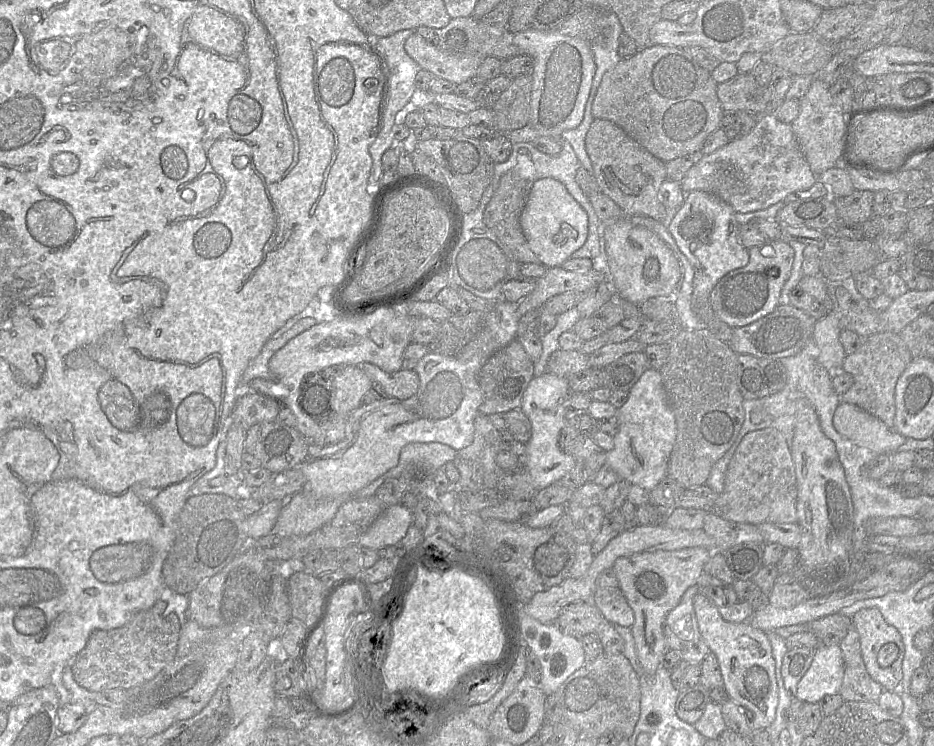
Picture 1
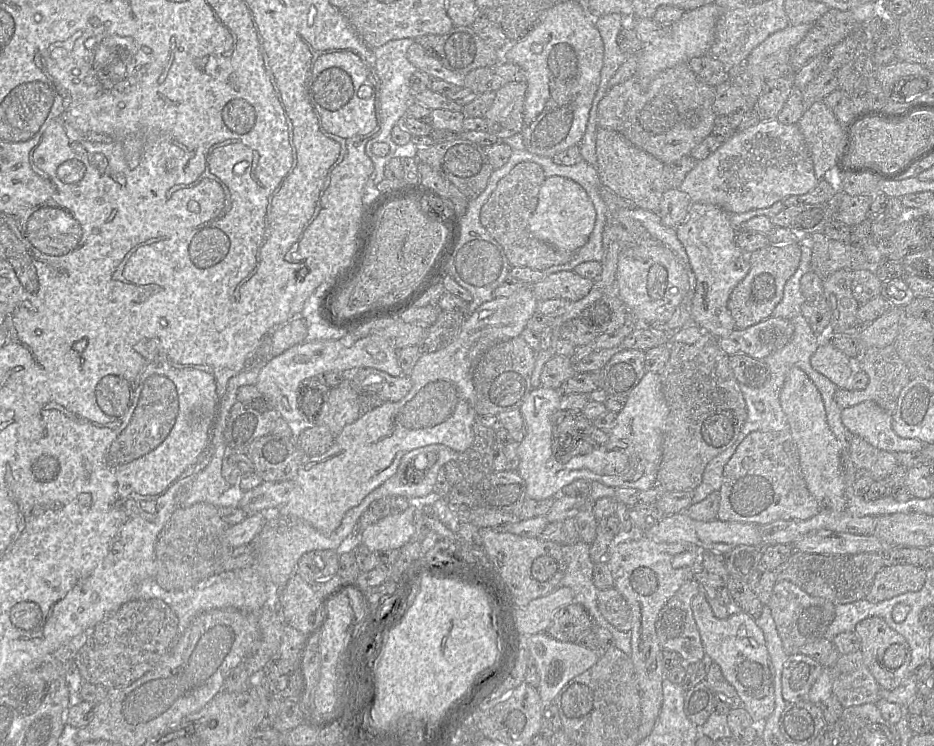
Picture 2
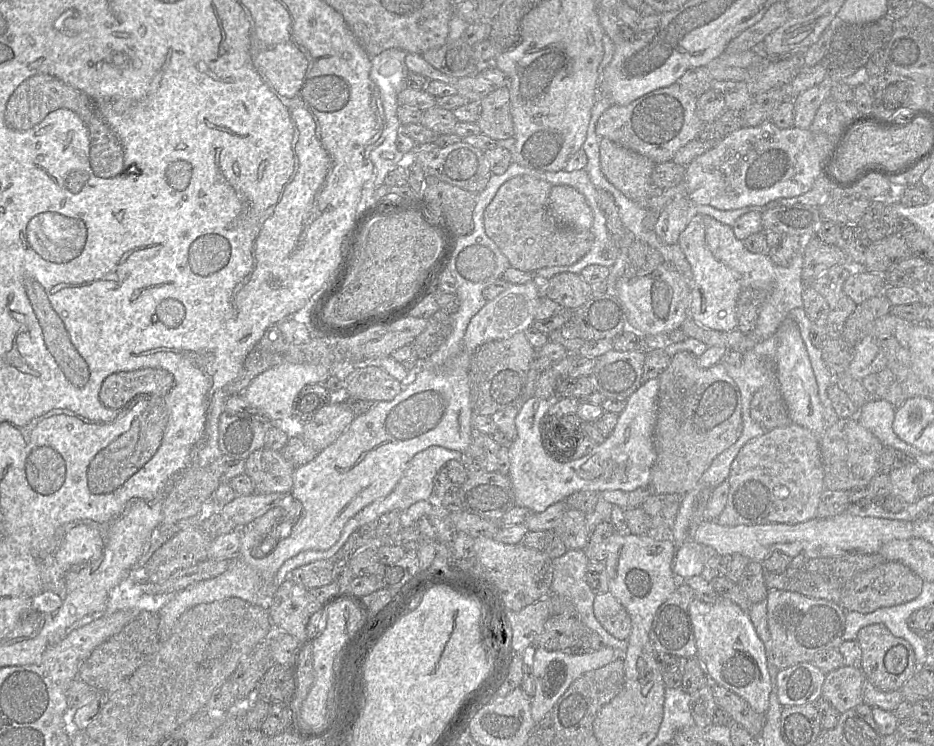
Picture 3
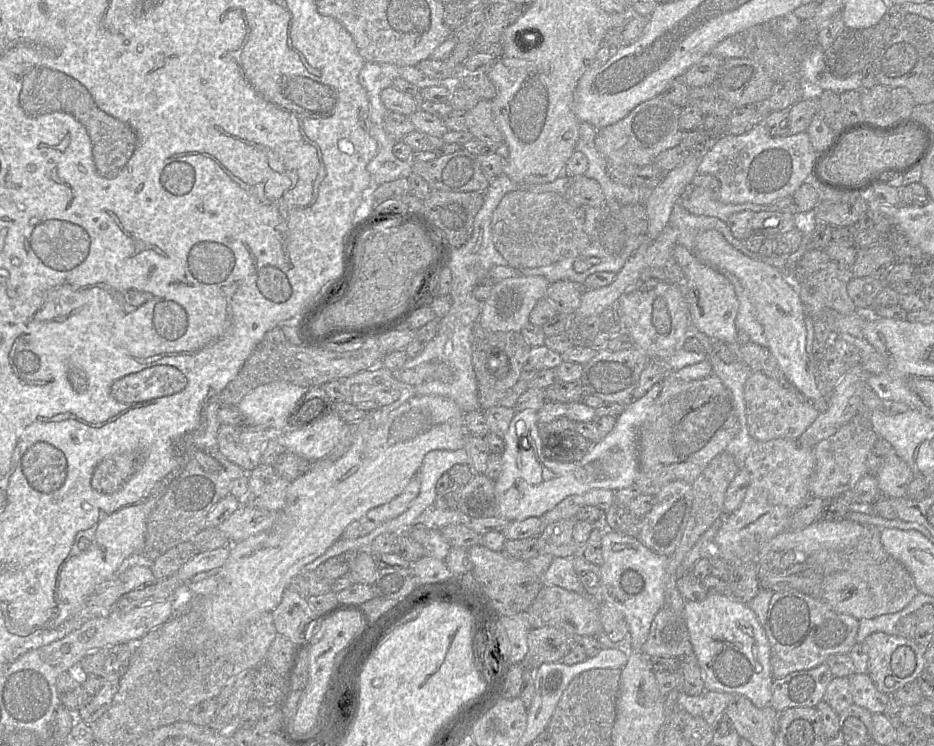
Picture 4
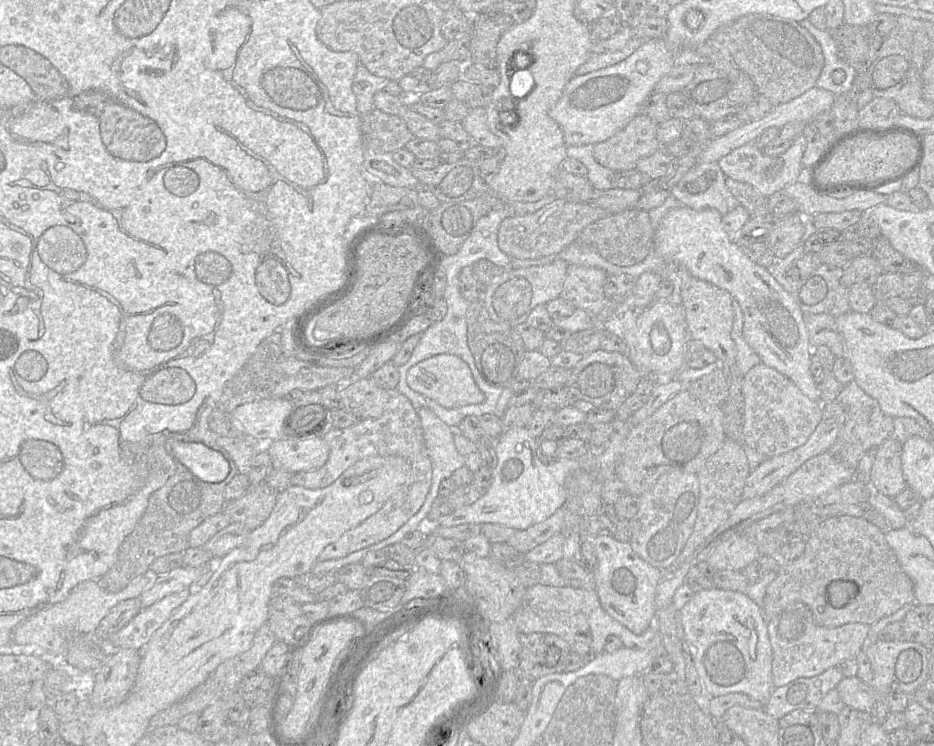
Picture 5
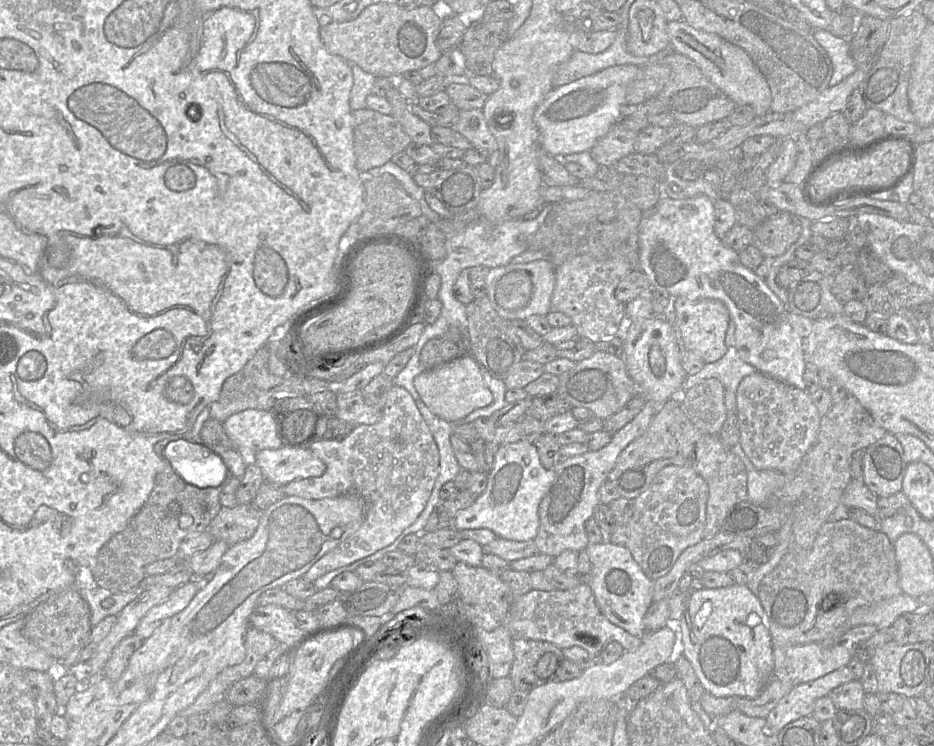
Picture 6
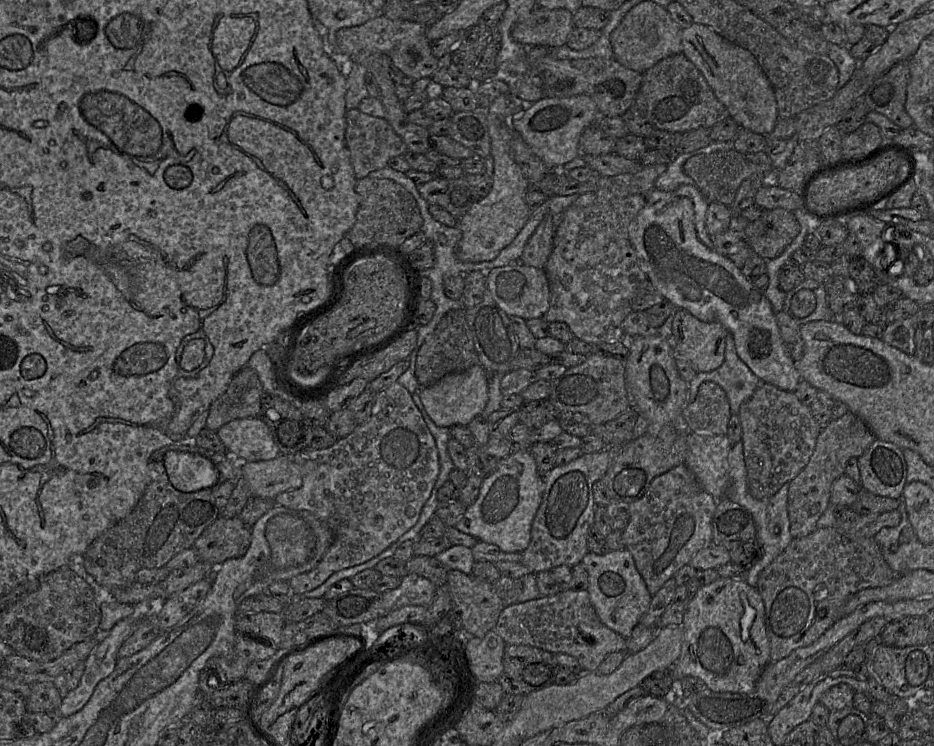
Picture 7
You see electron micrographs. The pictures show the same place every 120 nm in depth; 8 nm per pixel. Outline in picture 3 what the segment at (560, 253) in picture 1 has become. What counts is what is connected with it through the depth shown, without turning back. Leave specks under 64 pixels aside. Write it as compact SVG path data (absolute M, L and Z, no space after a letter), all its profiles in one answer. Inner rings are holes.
M553 186L548 199L548 214L559 227L589 230L593 223L592 210L585 197L570 186Z

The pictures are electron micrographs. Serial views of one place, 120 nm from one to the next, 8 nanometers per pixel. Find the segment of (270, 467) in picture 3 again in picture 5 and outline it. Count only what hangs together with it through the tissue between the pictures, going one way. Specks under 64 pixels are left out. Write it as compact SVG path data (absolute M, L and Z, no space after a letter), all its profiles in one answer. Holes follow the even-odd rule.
M265 482L249 486L246 493L232 501L226 501L222 512L231 522L239 522L254 530L270 516L279 493L274 492Z

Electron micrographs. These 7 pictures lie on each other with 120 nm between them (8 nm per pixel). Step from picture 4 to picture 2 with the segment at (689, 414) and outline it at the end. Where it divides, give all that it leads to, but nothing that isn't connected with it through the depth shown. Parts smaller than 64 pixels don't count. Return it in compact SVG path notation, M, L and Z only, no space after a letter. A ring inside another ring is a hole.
M704 332L694 344L671 344L670 358L660 374L669 414L665 423L657 482L668 492L694 491L700 485L708 463L735 443L747 420L746 403L739 382L730 367L729 355L720 348L719 339Z

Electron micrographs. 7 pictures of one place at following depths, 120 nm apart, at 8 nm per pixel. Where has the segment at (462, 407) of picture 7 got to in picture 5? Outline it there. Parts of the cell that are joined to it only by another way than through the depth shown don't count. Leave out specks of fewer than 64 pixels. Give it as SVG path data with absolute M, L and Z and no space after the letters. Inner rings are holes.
M439 354L419 362L410 368L406 380L413 391L448 409L480 404L485 400L485 395L476 385L468 364L455 355Z

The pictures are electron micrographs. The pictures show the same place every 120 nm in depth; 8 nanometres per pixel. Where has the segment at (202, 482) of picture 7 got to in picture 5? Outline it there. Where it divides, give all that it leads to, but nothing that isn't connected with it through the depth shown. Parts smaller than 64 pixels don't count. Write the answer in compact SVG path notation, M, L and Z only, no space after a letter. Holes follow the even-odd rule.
M177 437L169 440L168 453L172 459L180 462L199 479L218 483L229 474L229 462L220 452L190 438Z

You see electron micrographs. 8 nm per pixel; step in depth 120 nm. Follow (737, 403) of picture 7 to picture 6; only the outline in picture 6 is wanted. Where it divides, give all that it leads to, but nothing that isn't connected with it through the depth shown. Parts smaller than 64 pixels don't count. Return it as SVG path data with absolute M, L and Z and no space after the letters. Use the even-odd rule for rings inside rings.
M730 319L725 337L726 353L713 363L705 364L695 375L689 375L683 383L683 390L689 389L699 382L715 378L719 380L724 389L736 394L743 378L757 372L757 369L743 361L736 349L735 323Z

